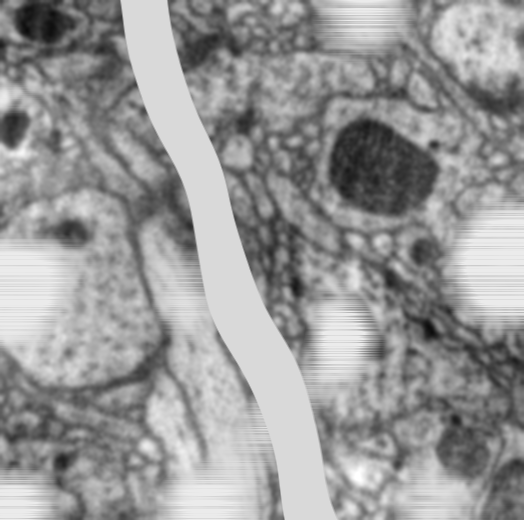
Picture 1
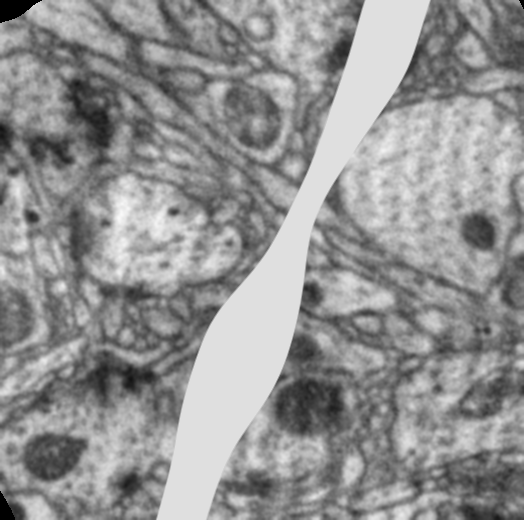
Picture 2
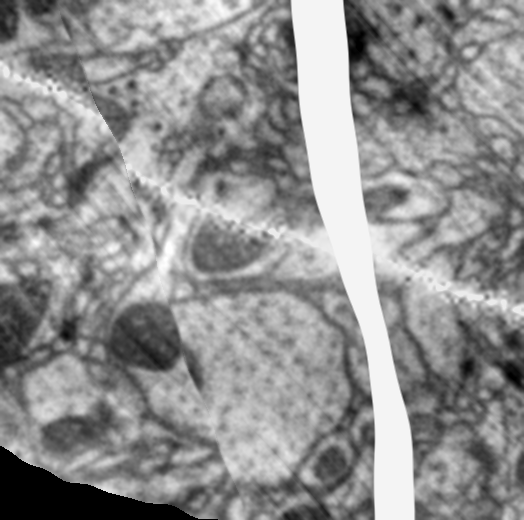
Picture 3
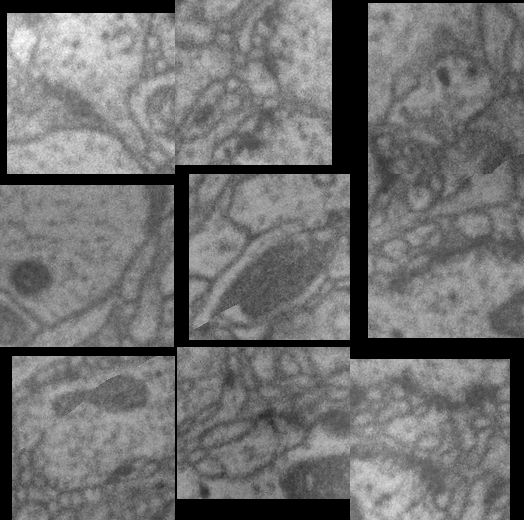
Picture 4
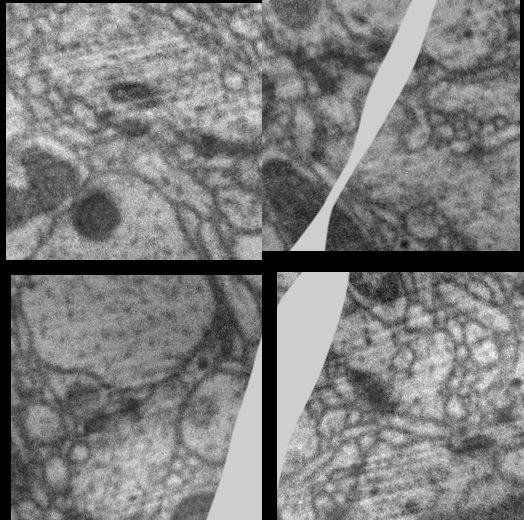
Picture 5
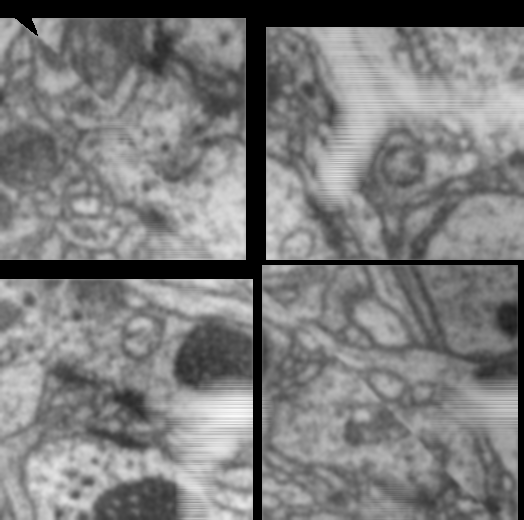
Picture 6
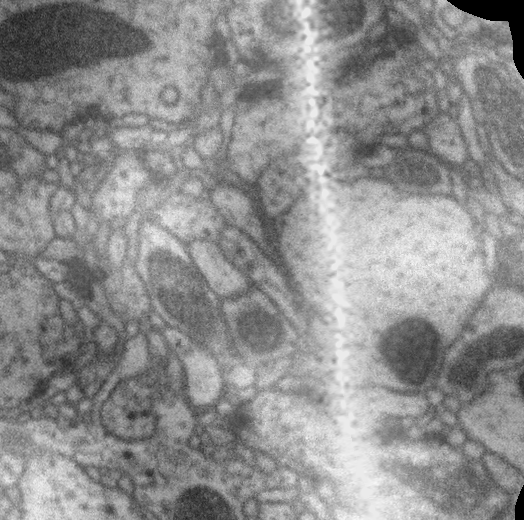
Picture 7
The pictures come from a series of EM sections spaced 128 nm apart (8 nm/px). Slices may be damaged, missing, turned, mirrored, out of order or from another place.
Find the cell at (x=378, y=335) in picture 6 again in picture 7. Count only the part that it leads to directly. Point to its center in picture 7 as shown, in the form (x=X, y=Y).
(x=226, y=280)

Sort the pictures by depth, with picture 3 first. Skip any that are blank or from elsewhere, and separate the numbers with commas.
3, 7, 5, 4, 2, 6, 1

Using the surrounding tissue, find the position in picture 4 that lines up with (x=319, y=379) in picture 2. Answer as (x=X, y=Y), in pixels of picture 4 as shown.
(x=282, y=310)

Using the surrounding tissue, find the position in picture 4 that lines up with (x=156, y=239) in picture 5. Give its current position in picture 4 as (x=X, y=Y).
(x=97, y=268)

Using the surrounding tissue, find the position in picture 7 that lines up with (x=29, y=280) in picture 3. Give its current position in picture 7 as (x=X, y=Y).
(x=418, y=492)

